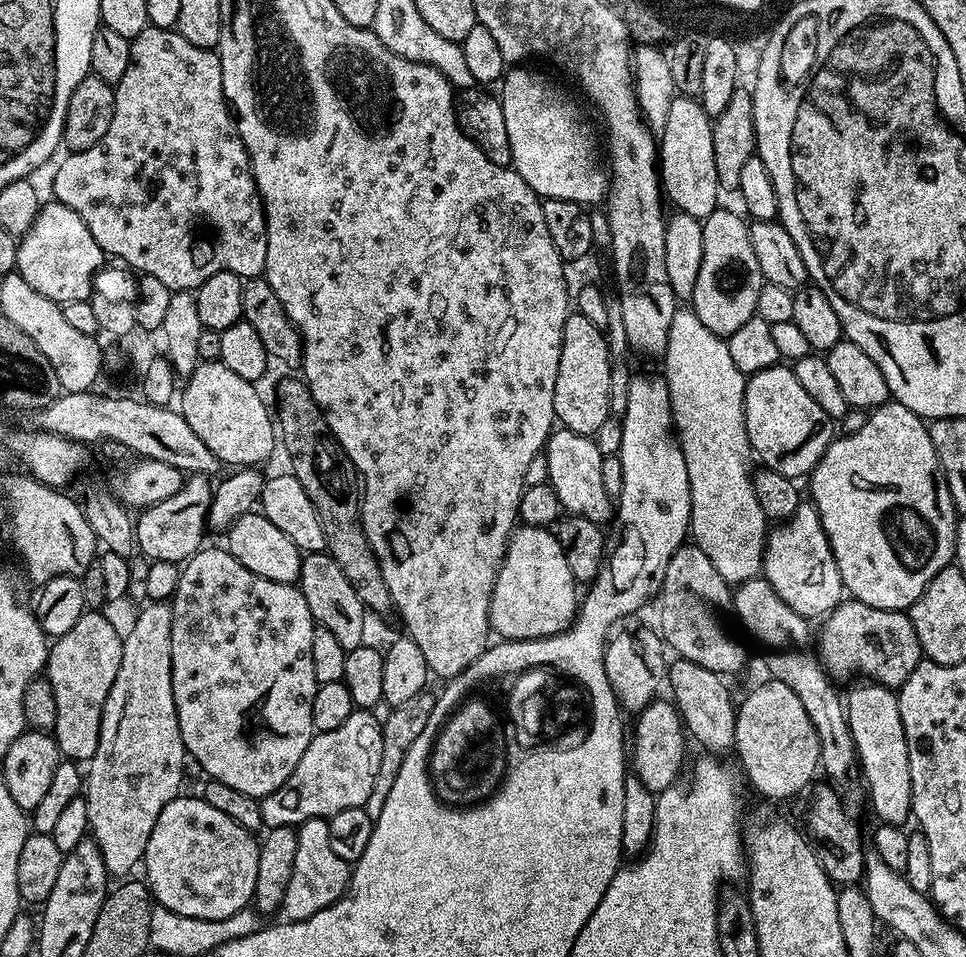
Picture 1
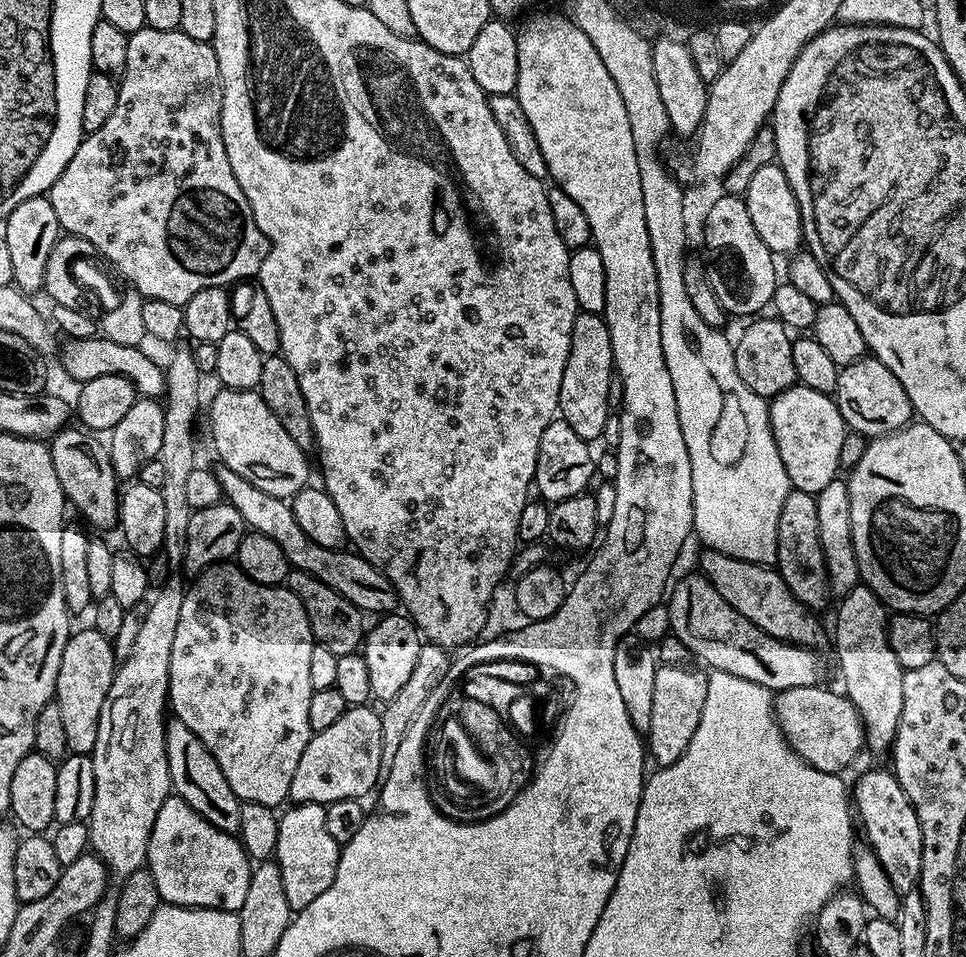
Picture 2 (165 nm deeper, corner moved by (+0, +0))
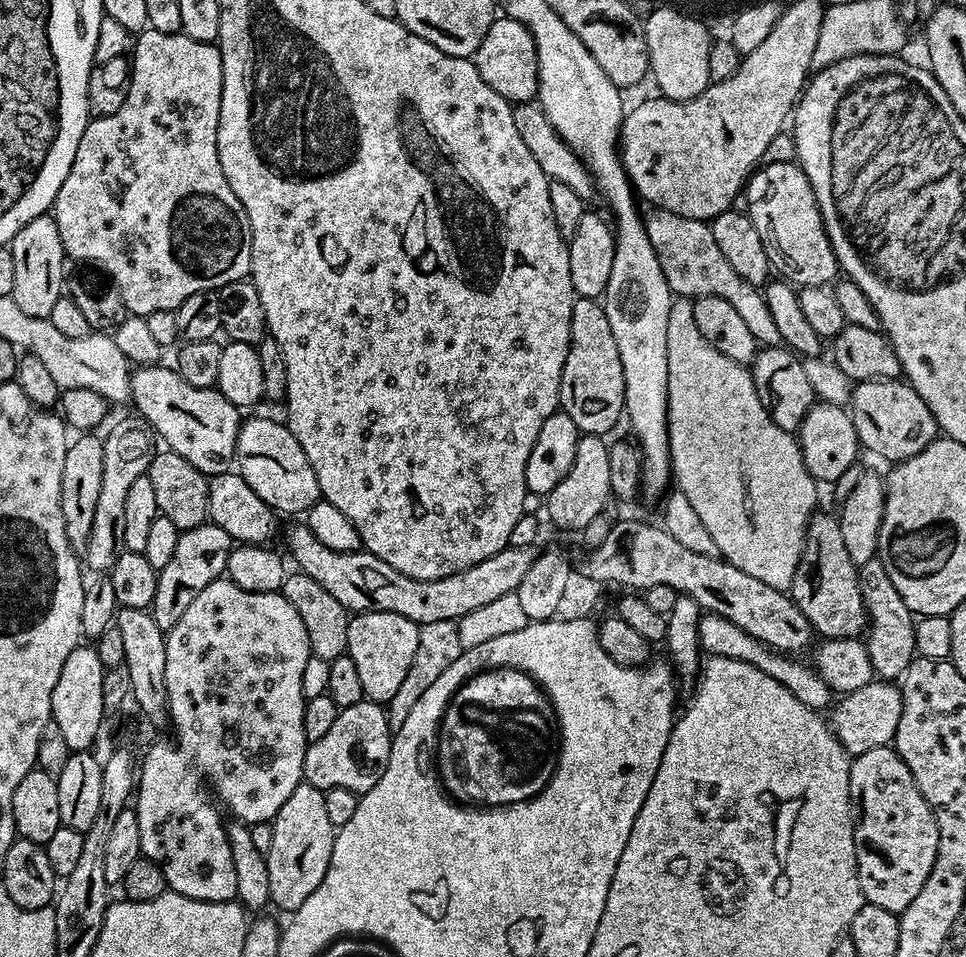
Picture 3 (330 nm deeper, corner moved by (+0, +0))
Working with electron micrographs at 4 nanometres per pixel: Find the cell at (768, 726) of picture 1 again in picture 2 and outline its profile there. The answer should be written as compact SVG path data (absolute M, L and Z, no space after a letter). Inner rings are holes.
M820 684L794 686L775 693L776 720L788 745L819 772L843 773L865 747L864 723L851 700Z

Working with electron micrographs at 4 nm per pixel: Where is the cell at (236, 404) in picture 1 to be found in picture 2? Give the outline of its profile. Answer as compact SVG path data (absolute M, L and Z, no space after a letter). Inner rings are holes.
M221 387L220 393L212 400L212 405L207 405L206 416L208 412L208 424L212 427L212 444L216 447L216 452L220 455L219 463L225 468L234 470L234 474L242 474L242 478L246 478L246 482L254 482L254 486L259 486L260 489L266 490L266 494L274 494L278 498L288 500L303 490L309 487L310 480L308 480L308 460L305 449L298 446L298 442L294 442L294 438L290 438L290 434L286 434L286 429L282 426L282 422L278 422L278 418L274 418L274 410L270 410L270 406L266 406L266 402L260 396L259 391L247 388L246 390L238 390L237 388Z

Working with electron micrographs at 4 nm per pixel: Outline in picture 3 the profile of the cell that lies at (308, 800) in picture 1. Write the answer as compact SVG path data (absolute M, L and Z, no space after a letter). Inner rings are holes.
M365 698L354 706L341 708L334 727L318 742L304 750L303 783L315 788L345 788L357 794L369 792L382 778L392 753L394 729L388 725L387 711L381 705Z

